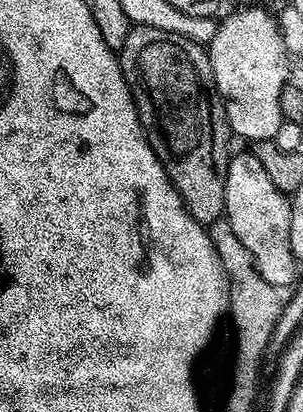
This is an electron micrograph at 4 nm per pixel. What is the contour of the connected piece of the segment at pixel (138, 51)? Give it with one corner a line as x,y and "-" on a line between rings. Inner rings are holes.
134,25
122,46
120,62
126,84
134,92
138,120
146,130
146,139
166,170
166,176
180,193
190,216
203,225
223,218
226,209
226,170
232,158
229,147
232,132
230,124
226,122
224,100
214,85
207,48
179,33

